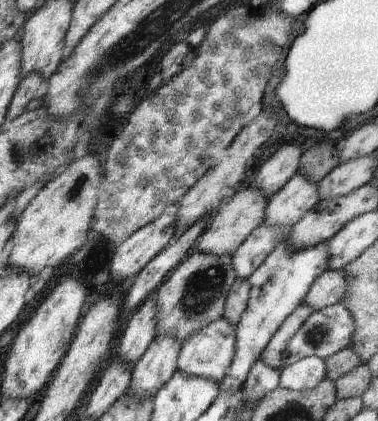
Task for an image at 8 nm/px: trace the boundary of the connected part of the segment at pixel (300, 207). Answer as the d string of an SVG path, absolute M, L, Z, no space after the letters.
M301 172L295 173L281 190L269 199L265 209L265 224L295 226L309 212L321 196L318 184Z

